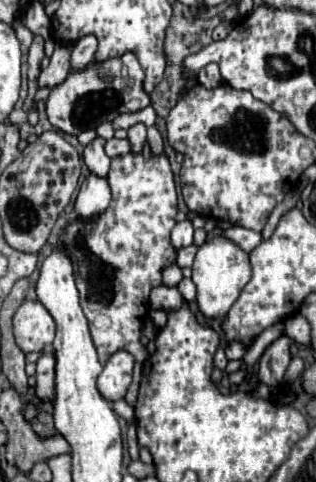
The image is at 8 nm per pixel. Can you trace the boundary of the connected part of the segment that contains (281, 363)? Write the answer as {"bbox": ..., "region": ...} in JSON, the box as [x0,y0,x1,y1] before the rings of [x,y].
{"bbox":[257,337,291,385],"region":[[[279,337],[275,343],[271,343],[265,353],[259,359],[259,371],[257,371],[257,379],[265,385],[279,385],[283,381],[283,375],[287,371],[287,365],[291,361],[289,355],[289,337]]]}

